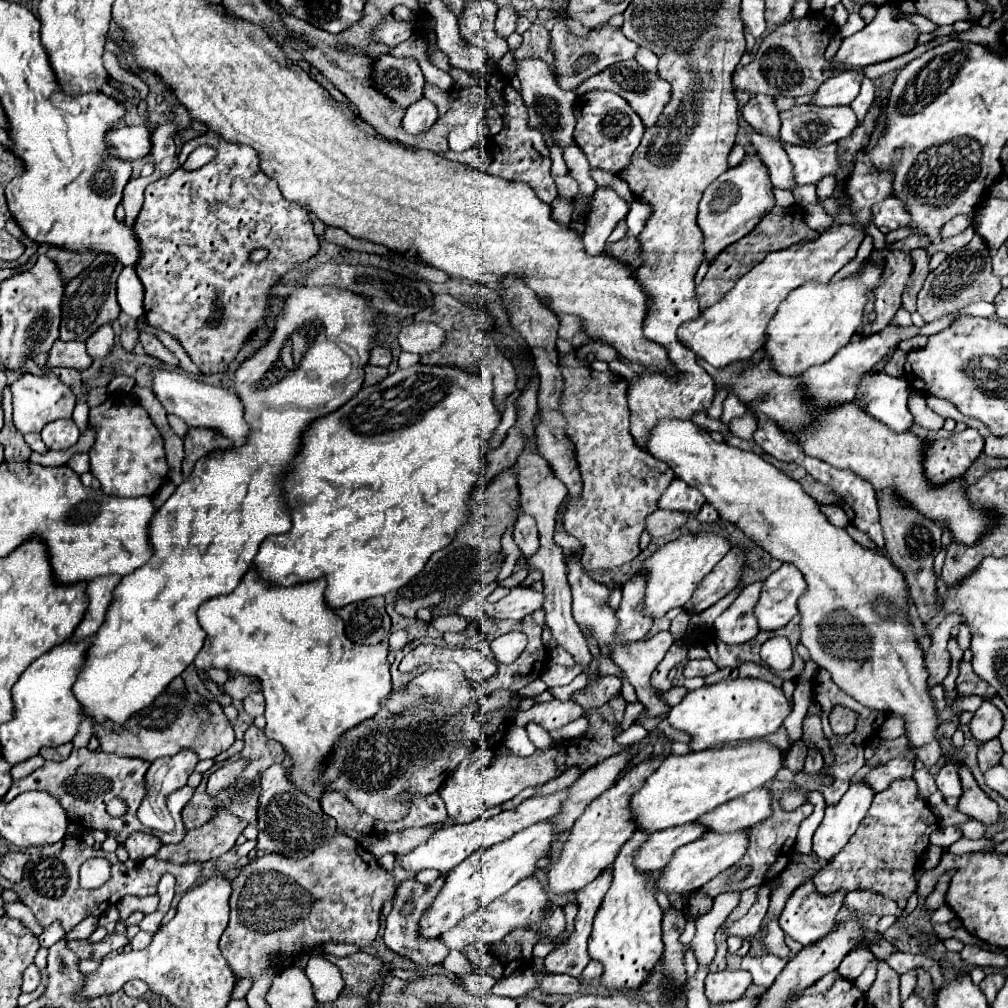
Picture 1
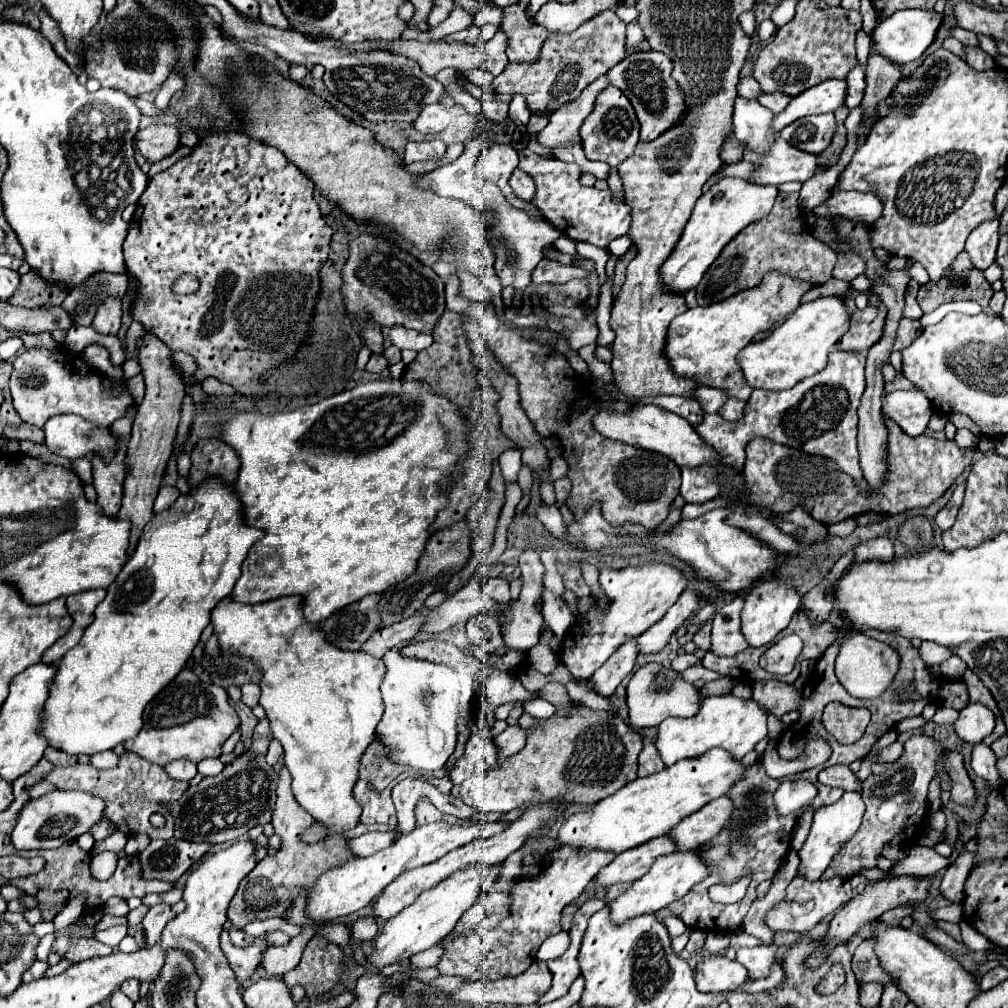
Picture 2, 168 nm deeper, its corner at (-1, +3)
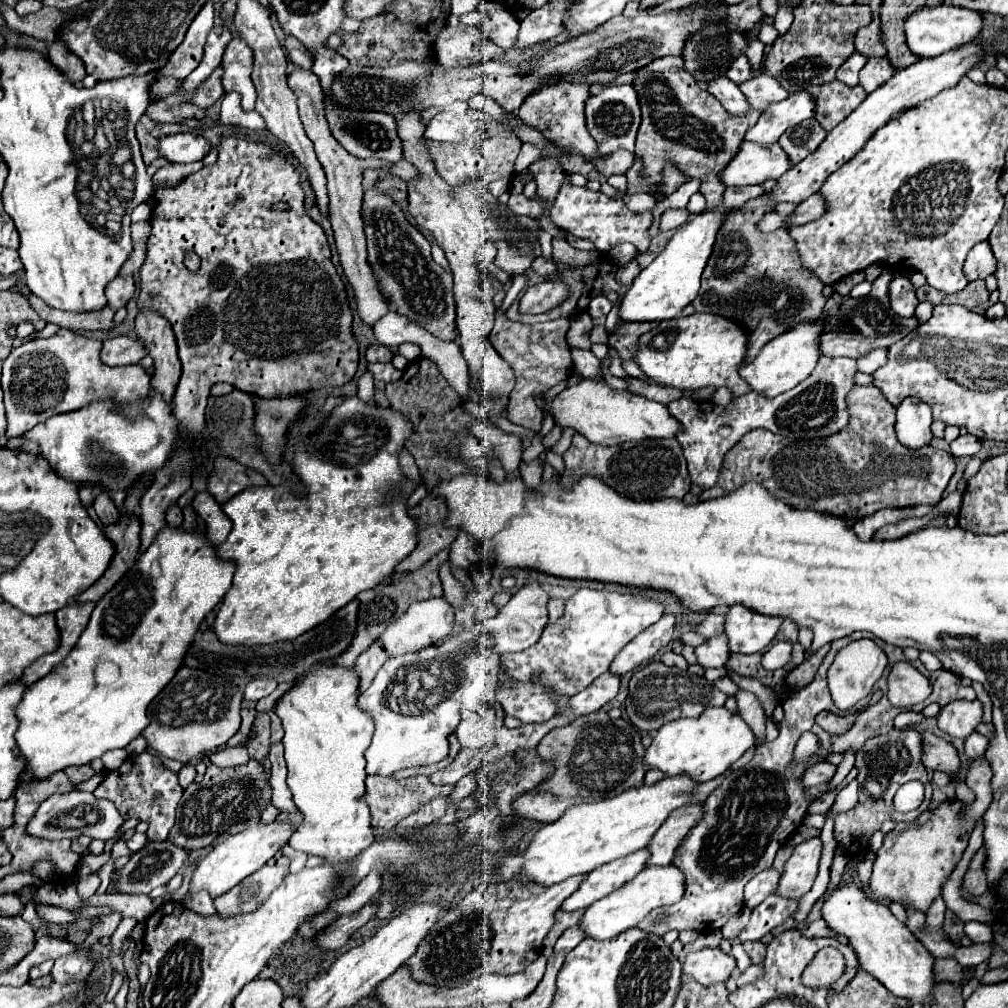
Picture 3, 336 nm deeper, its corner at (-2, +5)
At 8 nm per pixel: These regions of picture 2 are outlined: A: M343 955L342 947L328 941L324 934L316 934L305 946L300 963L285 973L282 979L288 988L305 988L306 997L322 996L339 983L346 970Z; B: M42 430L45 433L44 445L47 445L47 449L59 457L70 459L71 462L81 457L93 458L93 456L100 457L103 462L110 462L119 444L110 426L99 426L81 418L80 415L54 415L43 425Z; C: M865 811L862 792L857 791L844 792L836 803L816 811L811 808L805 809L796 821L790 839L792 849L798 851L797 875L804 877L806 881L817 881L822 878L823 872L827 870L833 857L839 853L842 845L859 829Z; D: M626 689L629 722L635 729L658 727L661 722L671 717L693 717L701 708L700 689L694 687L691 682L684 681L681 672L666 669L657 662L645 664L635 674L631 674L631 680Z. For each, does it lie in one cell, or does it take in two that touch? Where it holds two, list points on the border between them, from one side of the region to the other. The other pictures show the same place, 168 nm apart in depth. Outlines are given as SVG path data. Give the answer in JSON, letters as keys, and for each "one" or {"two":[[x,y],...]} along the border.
{"A":"one","B":"one","C":{"two":[[816,811],[808,833],[798,851]]},"D":"one"}

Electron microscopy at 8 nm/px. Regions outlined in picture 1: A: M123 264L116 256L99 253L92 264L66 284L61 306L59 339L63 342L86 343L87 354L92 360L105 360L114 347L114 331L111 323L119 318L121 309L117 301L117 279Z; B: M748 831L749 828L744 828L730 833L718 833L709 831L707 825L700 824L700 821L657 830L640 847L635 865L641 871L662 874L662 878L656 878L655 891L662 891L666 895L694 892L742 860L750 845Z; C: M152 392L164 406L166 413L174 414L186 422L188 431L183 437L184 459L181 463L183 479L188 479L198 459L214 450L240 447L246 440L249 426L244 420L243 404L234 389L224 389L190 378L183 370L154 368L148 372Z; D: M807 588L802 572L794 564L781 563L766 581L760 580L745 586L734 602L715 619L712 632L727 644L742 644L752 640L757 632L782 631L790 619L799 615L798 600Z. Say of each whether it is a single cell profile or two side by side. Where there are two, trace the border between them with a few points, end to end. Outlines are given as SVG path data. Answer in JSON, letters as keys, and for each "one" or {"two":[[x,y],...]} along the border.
{"A":{"two":[[110,324],[106,323],[101,326],[84,342]]},"B":{"two":[[709,831],[681,846],[659,872]]},"C":{"two":[[190,427],[211,427],[217,429],[233,445]]},"D":{"two":[[764,581],[754,607],[755,618],[761,630]]}}

